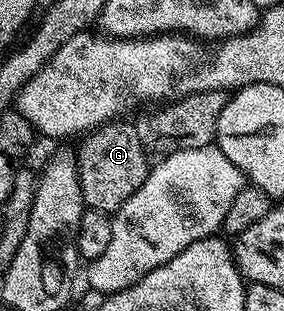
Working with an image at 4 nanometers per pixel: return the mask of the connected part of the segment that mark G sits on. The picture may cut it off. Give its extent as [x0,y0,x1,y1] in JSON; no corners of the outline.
[74,121,149,214]

